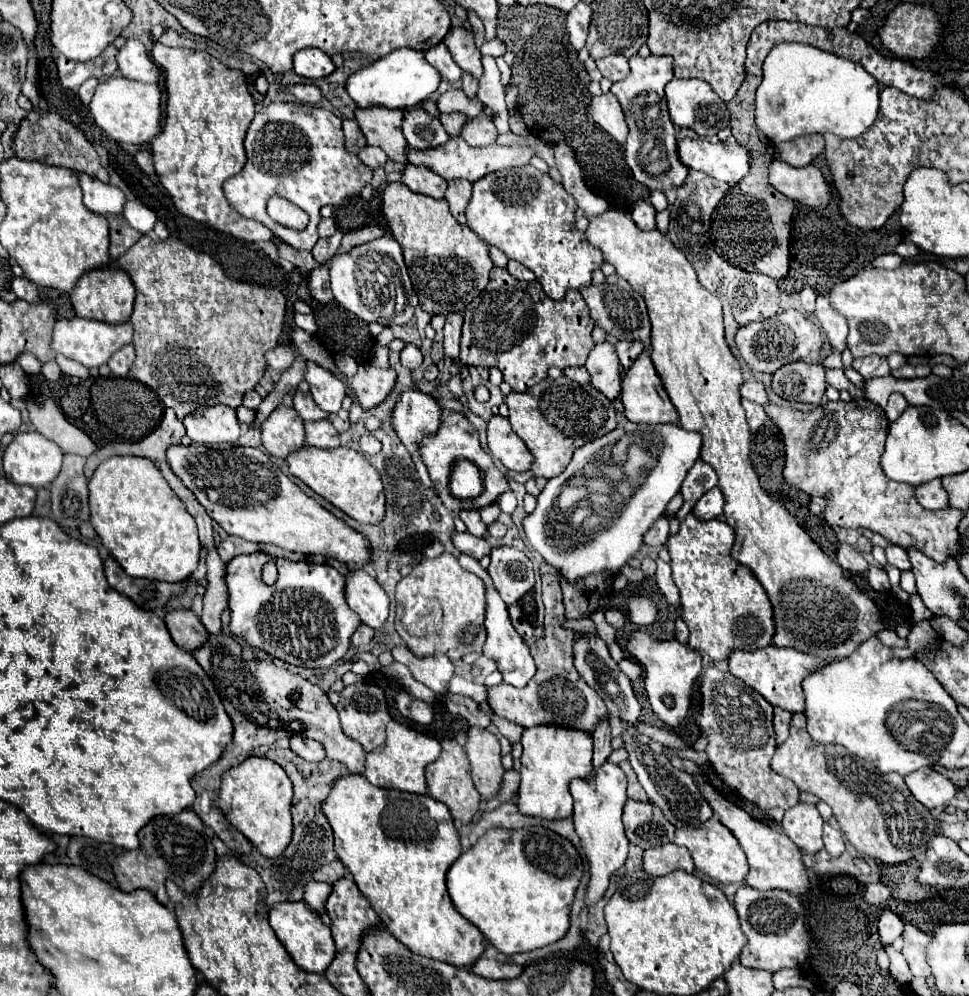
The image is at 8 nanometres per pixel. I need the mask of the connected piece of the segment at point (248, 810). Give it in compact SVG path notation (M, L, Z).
M248 756L242 764L230 768L222 774L220 784L220 810L228 822L240 830L258 852L266 856L278 856L290 842L292 832L292 782L286 772L272 760L264 756Z

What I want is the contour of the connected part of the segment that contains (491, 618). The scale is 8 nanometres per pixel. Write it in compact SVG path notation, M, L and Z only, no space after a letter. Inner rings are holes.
M460 554L458 562L460 562L460 566L464 570L468 570L468 572L472 572L472 574L476 574L476 576L481 578L486 587L486 632L488 632L488 638L484 642L484 656L490 658L490 660L494 660L498 664L498 670L504 676L504 682L506 684L512 684L516 688L526 686L528 680L534 676L536 666L534 666L534 660L530 656L528 646L524 644L524 640L520 638L520 634L514 630L514 626L510 622L510 616L508 616L508 610L506 610L504 600L496 592L487 570L478 564L478 560L474 560L474 558L466 556L466 554Z

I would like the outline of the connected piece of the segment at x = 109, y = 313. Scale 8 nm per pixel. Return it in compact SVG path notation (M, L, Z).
M108 264L108 266L84 272L70 292L70 302L74 306L76 316L110 322L110 324L126 322L130 318L132 306L134 306L134 284L132 284L132 278L128 276L128 272L124 272L116 264Z

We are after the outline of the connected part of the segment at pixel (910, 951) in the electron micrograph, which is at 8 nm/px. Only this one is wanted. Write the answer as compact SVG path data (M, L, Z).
M906 924L904 926L904 948L902 948L902 954L906 956L908 960L908 966L910 966L910 972L914 976L922 976L922 978L930 978L930 966L926 962L926 948L930 944L930 936L920 932L916 926L912 924Z

